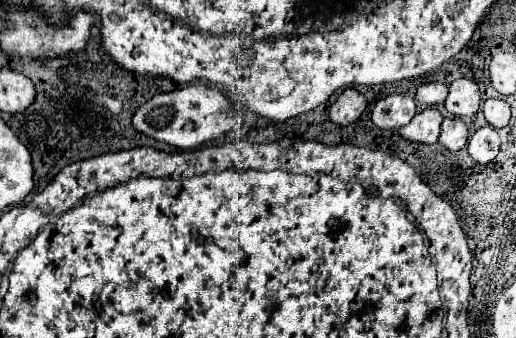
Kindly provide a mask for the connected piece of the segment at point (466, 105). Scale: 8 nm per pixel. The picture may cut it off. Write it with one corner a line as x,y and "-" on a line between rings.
458,78
450,84
448,98
444,102
446,110
454,116
474,116
480,106
478,84
470,78

